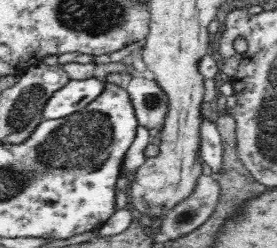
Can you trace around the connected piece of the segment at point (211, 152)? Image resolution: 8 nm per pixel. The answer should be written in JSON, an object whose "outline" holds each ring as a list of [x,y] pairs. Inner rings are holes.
{"outline":[[[201,116],[199,124],[199,158],[210,165],[213,174],[222,166],[223,144],[222,137],[218,132],[215,123],[208,118]]]}

